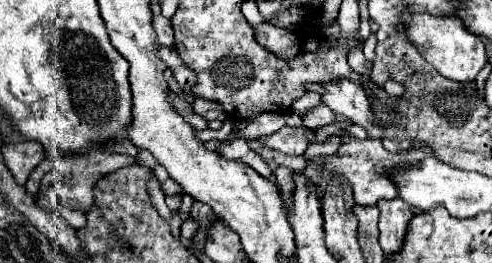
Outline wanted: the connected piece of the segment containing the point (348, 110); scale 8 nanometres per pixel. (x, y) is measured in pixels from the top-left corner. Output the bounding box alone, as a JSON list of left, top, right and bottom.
[321,78,385,140]

